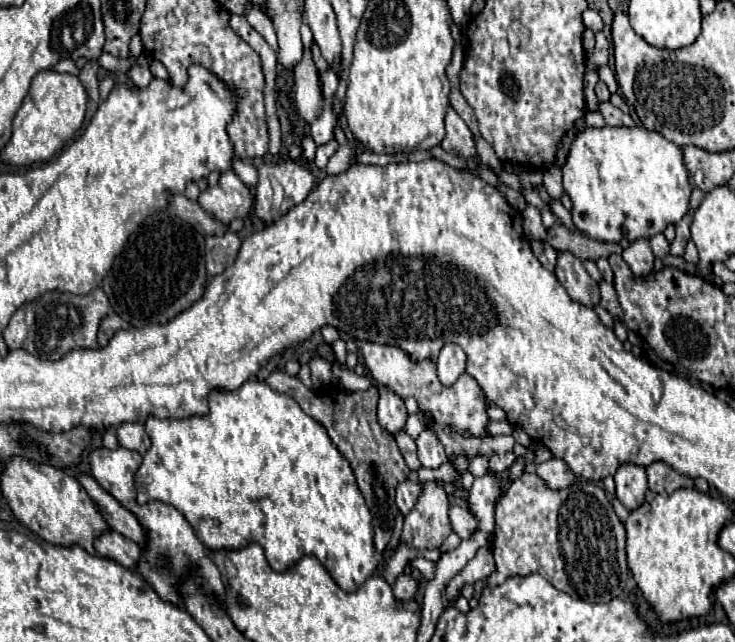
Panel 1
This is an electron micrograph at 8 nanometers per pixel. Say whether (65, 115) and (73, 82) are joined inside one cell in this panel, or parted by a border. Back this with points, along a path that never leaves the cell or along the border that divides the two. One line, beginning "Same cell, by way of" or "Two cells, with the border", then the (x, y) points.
Same cell, by way of (72, 116)

